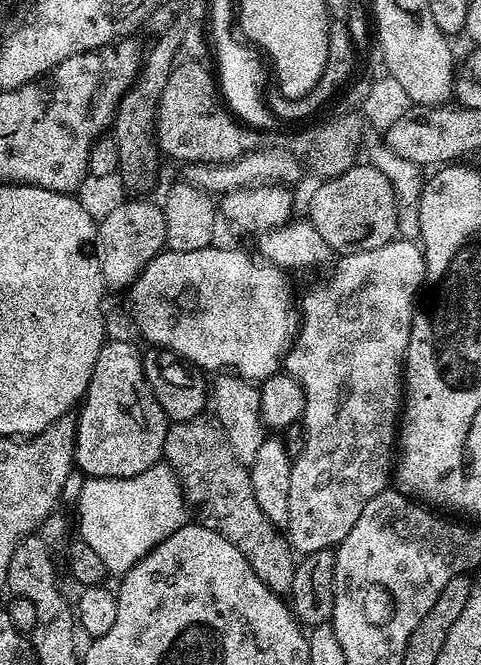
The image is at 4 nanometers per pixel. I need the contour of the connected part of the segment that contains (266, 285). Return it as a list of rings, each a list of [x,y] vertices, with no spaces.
[[[213,246],[202,250],[165,250],[158,253],[126,292],[132,303],[136,328],[149,340],[147,343],[173,352],[205,374],[220,374],[227,370],[253,382],[263,382],[277,375],[285,354],[296,341],[302,317],[297,297],[292,297],[292,288],[288,285],[289,273],[249,252],[243,252],[240,248]]]

